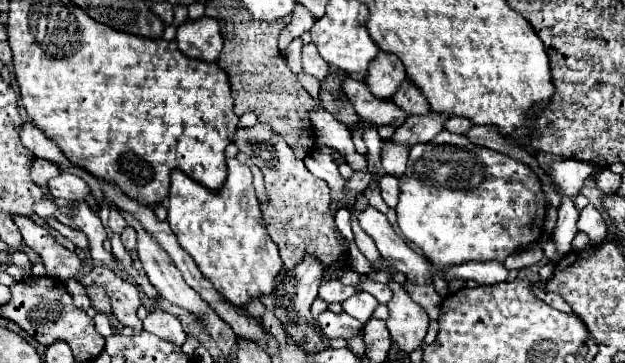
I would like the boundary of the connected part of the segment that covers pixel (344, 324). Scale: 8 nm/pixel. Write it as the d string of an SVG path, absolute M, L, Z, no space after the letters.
M330 310L322 312L318 316L318 324L320 324L324 336L328 336L328 338L344 338L344 340L350 340L356 334L360 334L358 330L362 328L362 324L358 324L358 320L354 320L352 316L346 316L344 310L340 314L334 314Z

